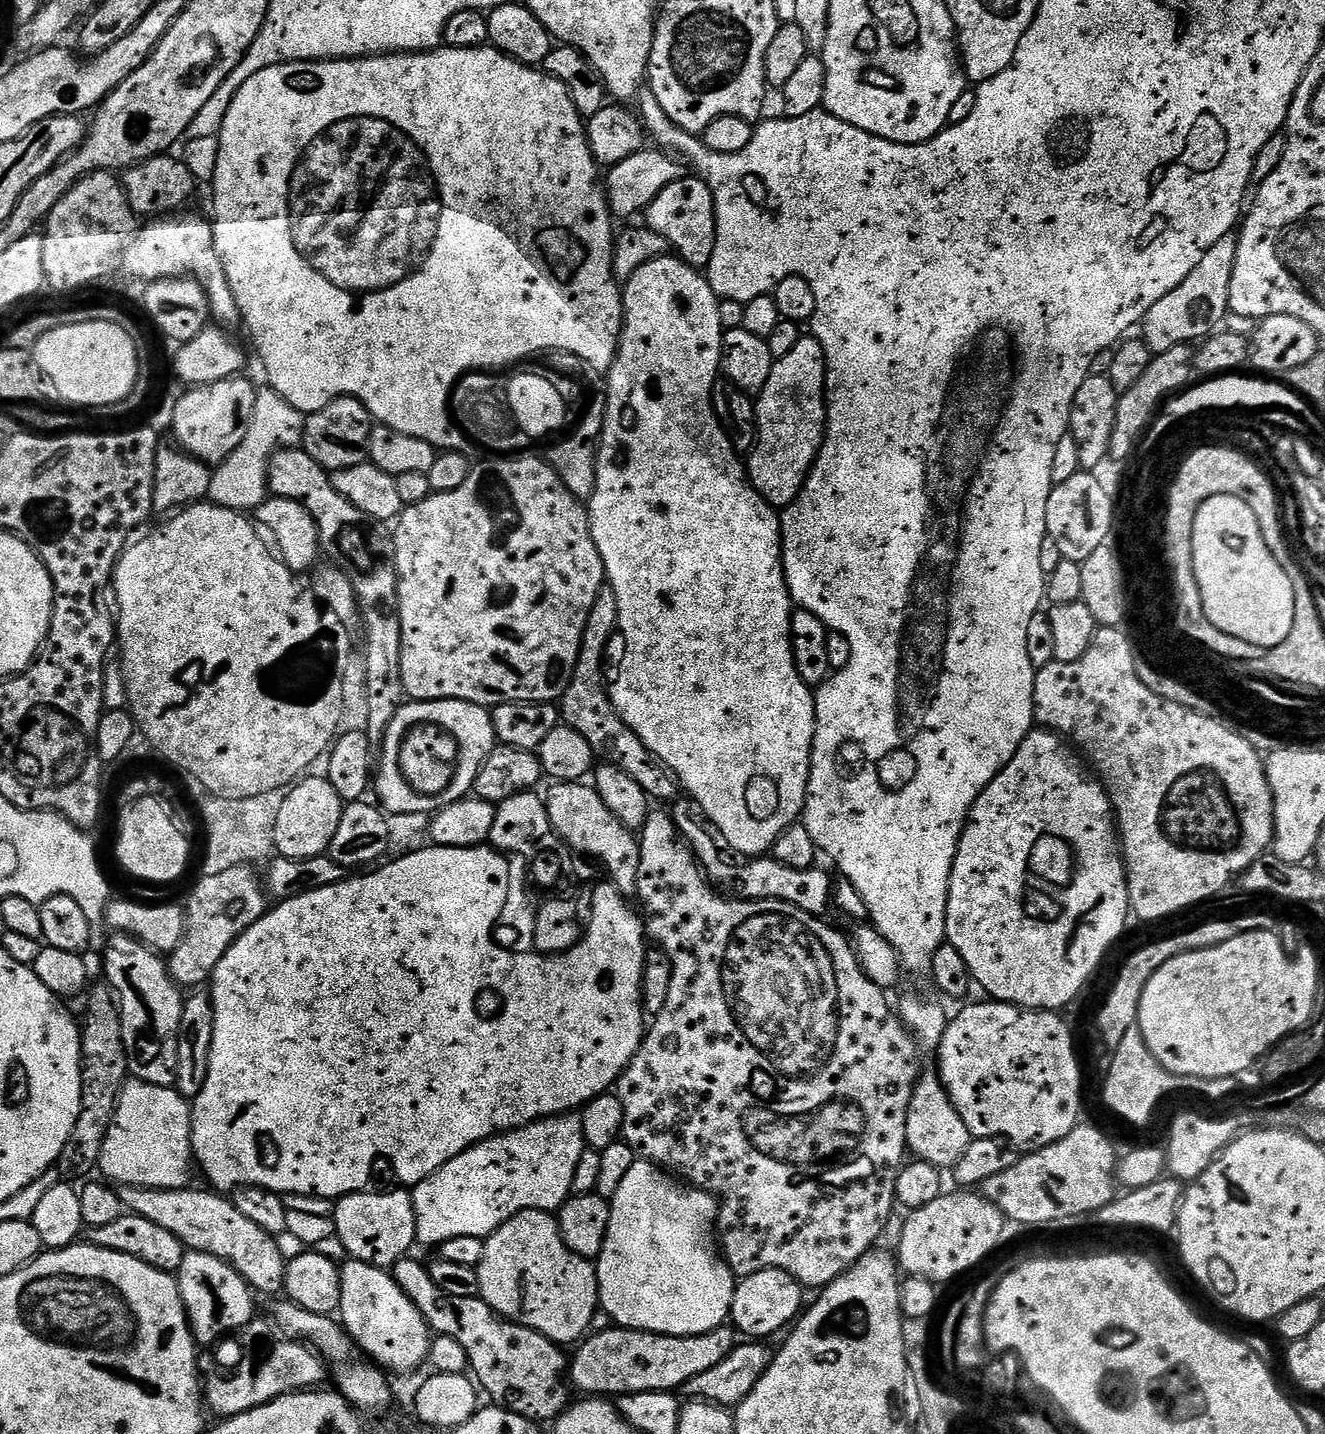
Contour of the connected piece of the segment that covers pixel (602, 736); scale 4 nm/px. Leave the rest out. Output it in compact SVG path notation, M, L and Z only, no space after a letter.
M605 582L600 588L598 598L590 610L588 625L582 638L580 657L576 663L574 674L570 678L567 690L564 691L558 707L563 723L569 728L578 730L586 742L590 742L590 750L603 763L616 764L642 790L646 790L653 801L672 800L678 793L678 781L669 769L665 768L661 760L657 760L650 750L646 750L646 742L626 726L626 722L618 714L618 710L612 705L609 685L604 684L604 651L608 648L608 639L612 632L618 628L618 598L614 590Z

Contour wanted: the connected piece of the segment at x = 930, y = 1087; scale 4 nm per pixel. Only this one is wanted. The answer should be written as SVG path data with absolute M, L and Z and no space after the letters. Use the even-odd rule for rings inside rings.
M921 1075L916 1082L916 1089L910 1098L910 1110L906 1114L906 1138L908 1152L915 1159L925 1160L941 1170L951 1170L958 1158L966 1154L970 1142L974 1139L954 1102L948 1097L944 1083L935 1075Z

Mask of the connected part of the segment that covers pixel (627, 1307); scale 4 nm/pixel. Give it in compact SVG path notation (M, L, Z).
M637 1158L626 1178L622 1178L622 1186L611 1196L610 1226L594 1264L600 1287L599 1307L613 1325L621 1328L667 1336L697 1336L725 1327L732 1315L738 1280L718 1247L717 1197L671 1178L676 1179L660 1165Z

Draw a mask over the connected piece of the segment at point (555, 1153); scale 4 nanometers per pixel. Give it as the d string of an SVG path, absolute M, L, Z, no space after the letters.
M579 1115L547 1116L545 1120L535 1120L524 1128L512 1132L501 1132L475 1144L470 1150L458 1154L446 1166L442 1166L430 1178L411 1189L412 1205L416 1215L416 1244L445 1244L450 1238L487 1238L510 1218L526 1210L555 1213L564 1207L573 1195L574 1170L586 1151L582 1122Z

